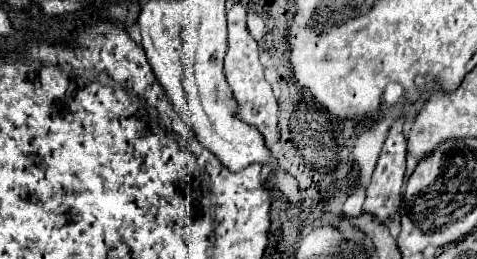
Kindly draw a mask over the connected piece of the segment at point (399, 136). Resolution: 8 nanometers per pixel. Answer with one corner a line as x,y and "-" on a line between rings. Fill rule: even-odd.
395,121
391,127
377,167
373,171
373,179
367,187
367,199
363,205
363,211
379,219
383,225
387,225
393,215
397,213
399,201
401,201
401,187
403,187
403,175
405,175
405,137
403,137
403,121

